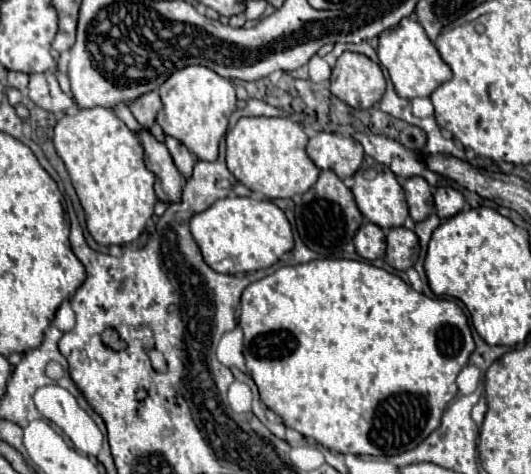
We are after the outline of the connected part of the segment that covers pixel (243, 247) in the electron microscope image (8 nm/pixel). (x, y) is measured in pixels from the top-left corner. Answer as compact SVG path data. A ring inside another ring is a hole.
M244 196L222 198L192 218L190 232L202 250L204 262L222 274L268 268L276 264L284 252L294 248L290 222L270 200L254 200Z

